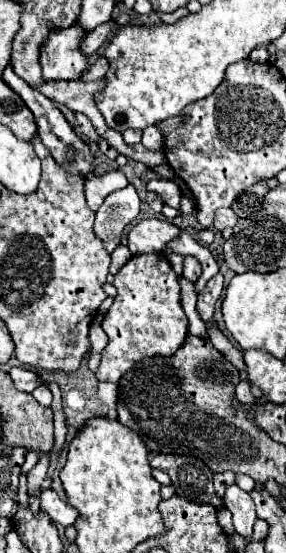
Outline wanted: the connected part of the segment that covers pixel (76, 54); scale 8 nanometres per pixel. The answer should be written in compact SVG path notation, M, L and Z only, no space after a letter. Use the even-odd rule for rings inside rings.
M79 25L71 29L55 29L49 37L49 53L41 49L43 79L79 79L87 69L87 55L81 53L81 41L85 33Z

